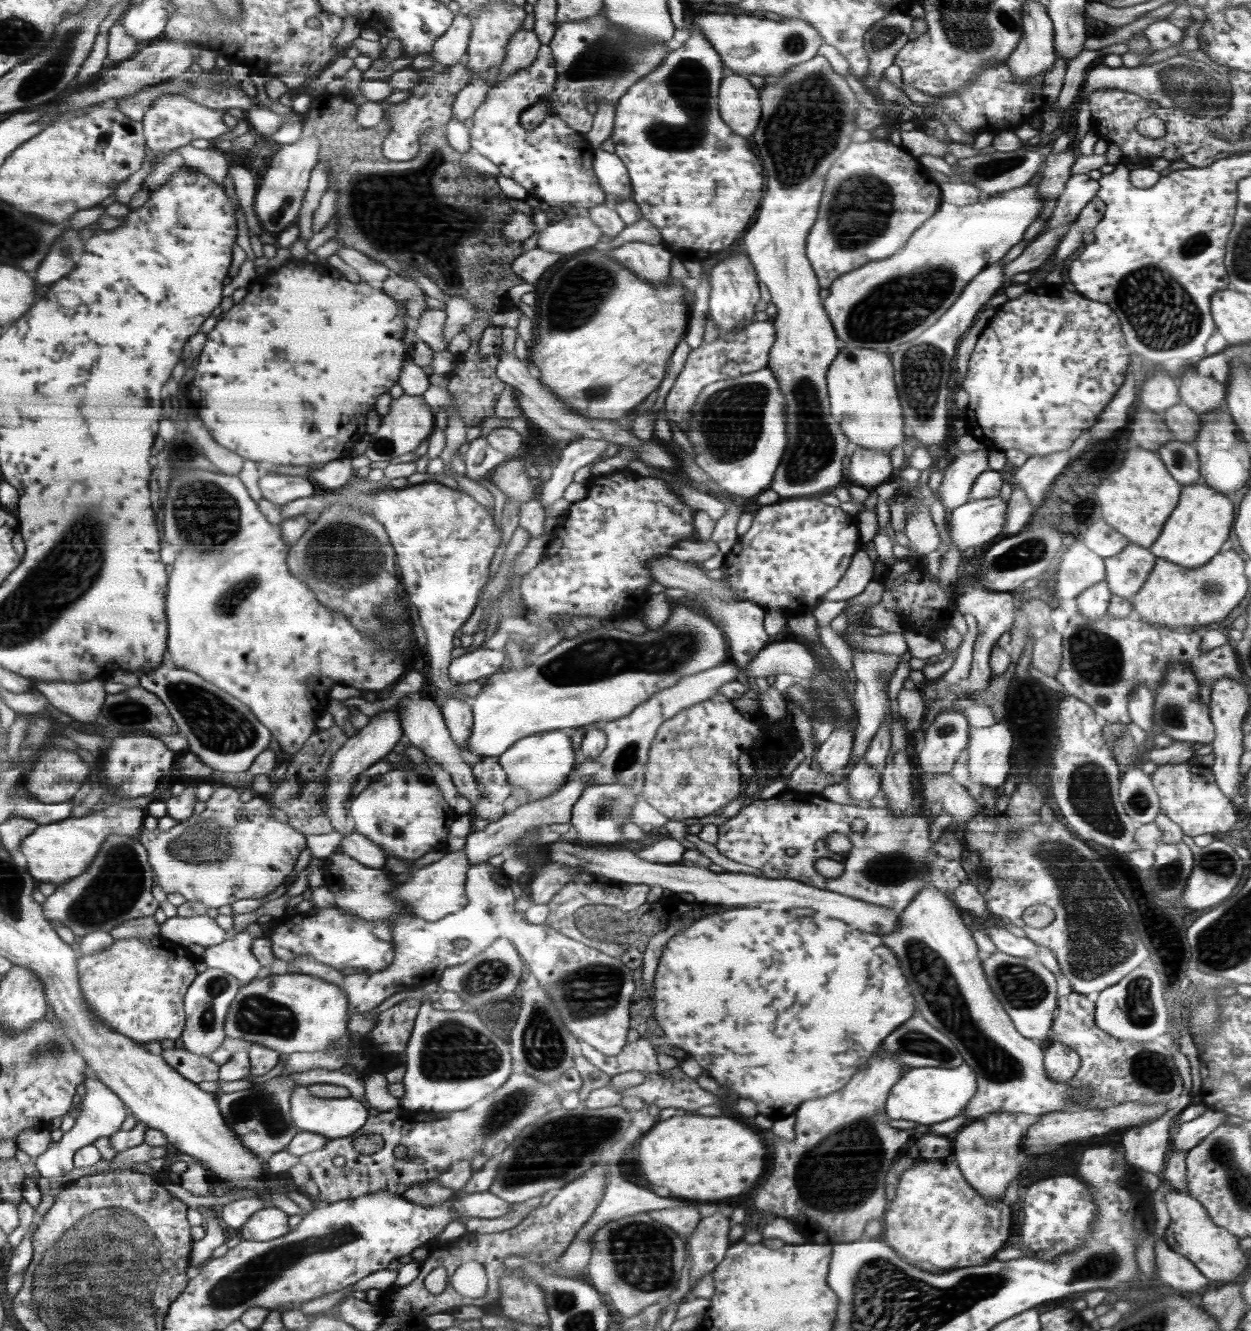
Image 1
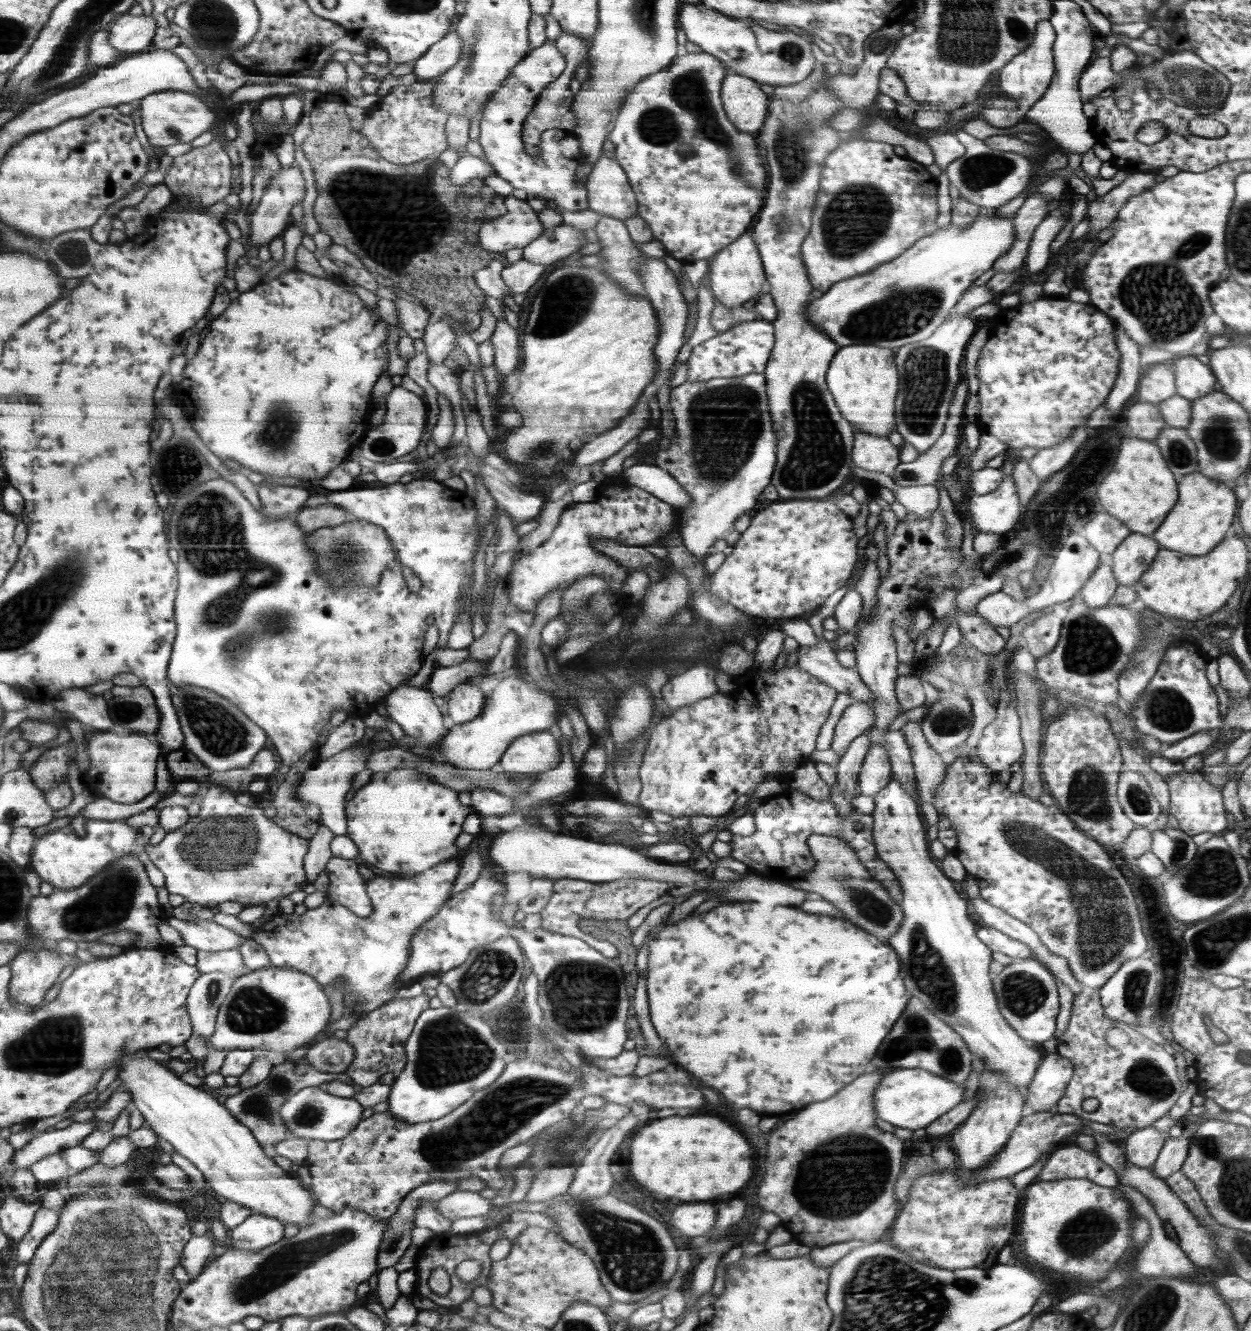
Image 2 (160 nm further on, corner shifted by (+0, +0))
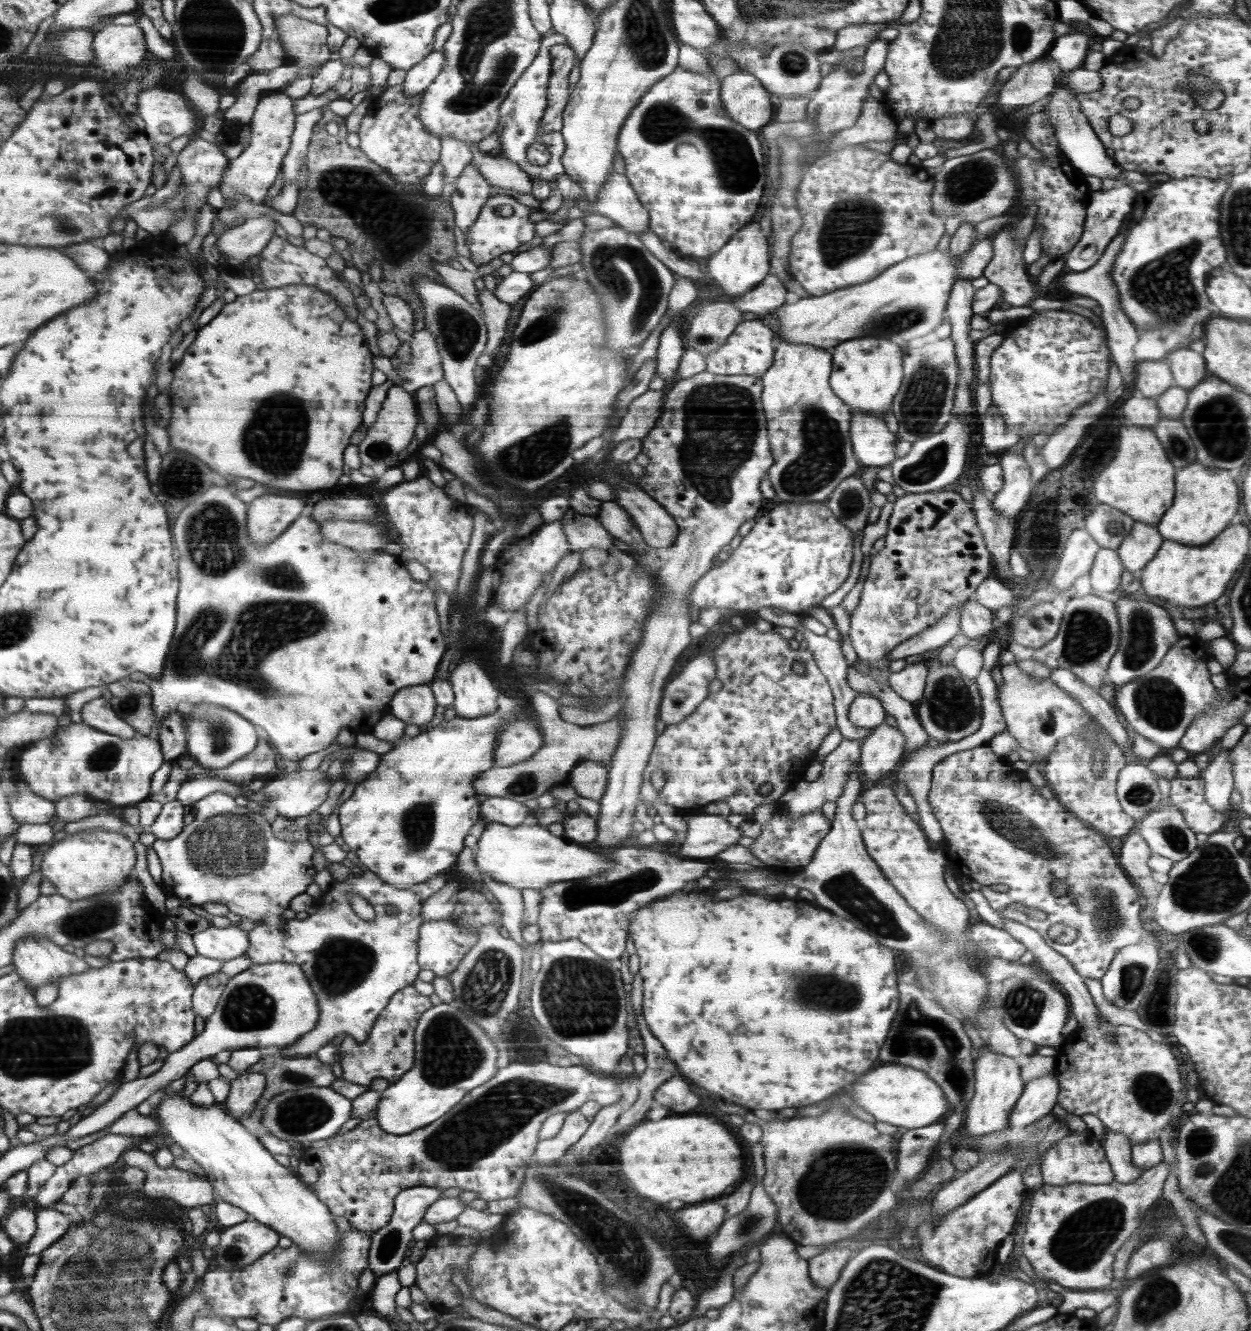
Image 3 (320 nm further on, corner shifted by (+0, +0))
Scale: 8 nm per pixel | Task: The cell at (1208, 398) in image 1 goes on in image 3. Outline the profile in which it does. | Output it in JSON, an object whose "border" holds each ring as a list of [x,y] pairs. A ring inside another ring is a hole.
{"border":[[[1184,345],[1168,353],[1164,360],[1169,363],[1174,384],[1187,391],[1210,375],[1203,355]]]}

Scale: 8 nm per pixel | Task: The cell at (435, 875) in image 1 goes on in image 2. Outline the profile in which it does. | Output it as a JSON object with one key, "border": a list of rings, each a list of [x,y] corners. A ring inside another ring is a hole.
{"border":[[[445,860],[412,879],[376,877],[367,883],[374,906],[368,917],[357,916],[328,897],[322,906],[301,916],[295,912],[276,914],[270,922],[255,929],[252,939],[266,951],[272,966],[292,967],[309,973],[328,992],[339,978],[344,978],[343,990],[351,990],[360,1002],[353,1010],[354,1014],[366,1016],[376,1008],[386,1006],[394,996],[399,985],[395,989],[393,983],[401,980],[409,962],[414,932],[445,907],[460,871],[461,860]]]}

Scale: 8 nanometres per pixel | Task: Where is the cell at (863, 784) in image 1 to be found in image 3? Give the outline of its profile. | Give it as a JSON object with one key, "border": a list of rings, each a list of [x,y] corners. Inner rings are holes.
{"border":[[[885,722],[868,730],[868,733],[861,741],[861,760],[858,765],[874,785],[881,784],[887,782],[890,772],[902,762],[906,739],[898,727]]]}

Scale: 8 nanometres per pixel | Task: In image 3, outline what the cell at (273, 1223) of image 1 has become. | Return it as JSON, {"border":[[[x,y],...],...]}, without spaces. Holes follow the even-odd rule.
{"border":[[[248,1218],[240,1224],[223,1227],[220,1243],[213,1248],[211,1267],[242,1270],[276,1248],[281,1233],[256,1219]]]}

